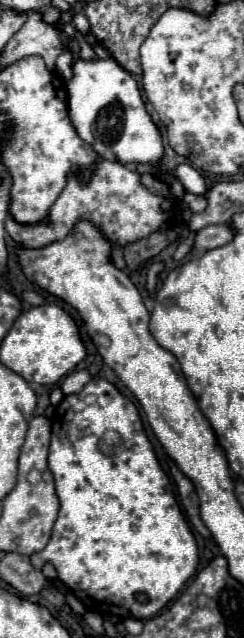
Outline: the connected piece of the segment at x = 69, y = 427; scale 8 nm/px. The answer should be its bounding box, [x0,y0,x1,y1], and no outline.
[30,378,198,620]

